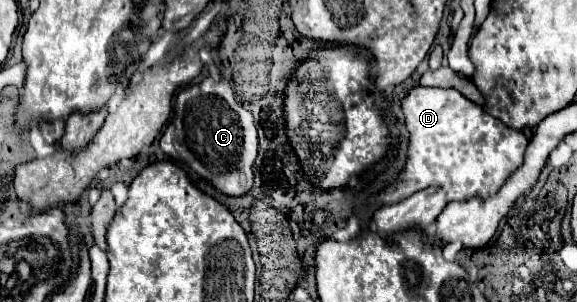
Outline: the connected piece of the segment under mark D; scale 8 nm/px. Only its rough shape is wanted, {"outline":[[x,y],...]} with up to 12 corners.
{"outline":[[453,88],[403,100],[407,168],[377,196],[437,184],[449,202],[489,198],[527,136]]}

